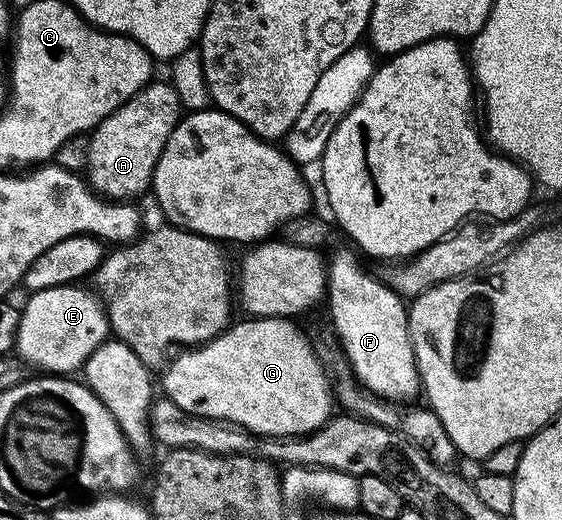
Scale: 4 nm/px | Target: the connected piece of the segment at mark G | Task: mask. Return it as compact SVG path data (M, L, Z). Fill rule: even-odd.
M255 317L244 319L238 323L230 324L229 328L221 333L220 336L206 341L203 345L186 348L173 362L168 362L169 370L165 373L165 378L159 381L159 385L165 388L164 396L168 400L179 403L183 411L194 413L196 417L209 417L212 421L228 423L238 429L243 429L247 433L252 433L262 439L284 439L287 437L308 437L316 429L321 429L328 424L335 413L335 389L331 384L331 377L325 374L325 369L321 366L321 361L317 358L317 353L313 350L313 345L309 342L309 337L301 329L296 329L292 320L284 317Z

